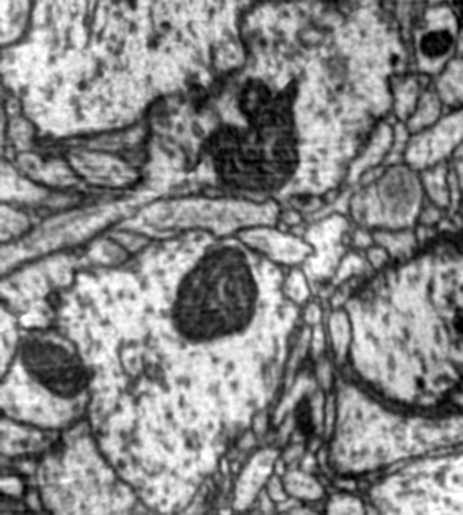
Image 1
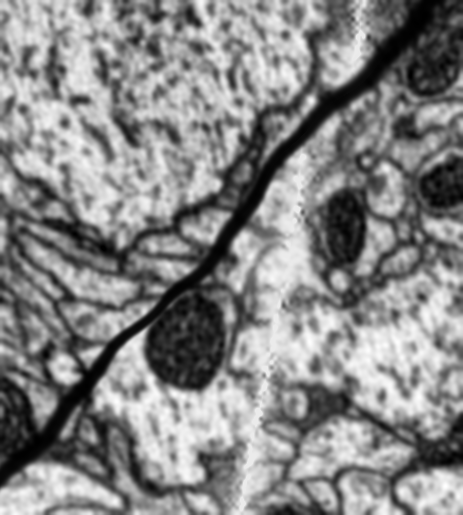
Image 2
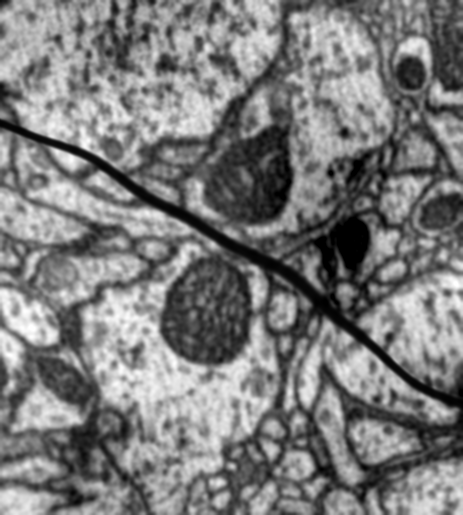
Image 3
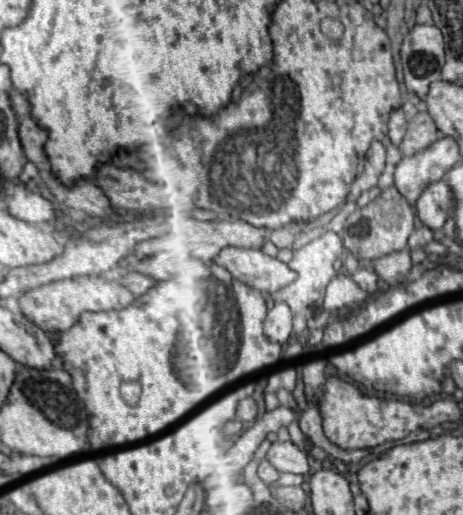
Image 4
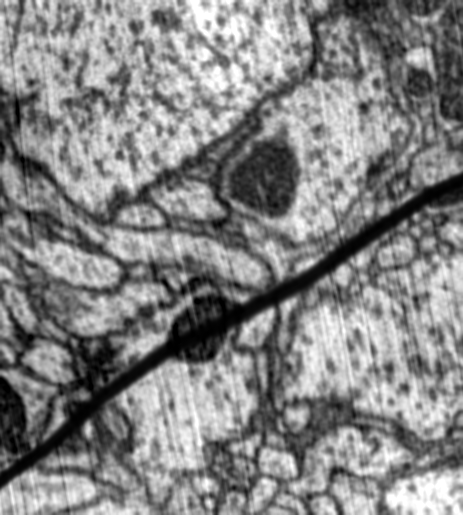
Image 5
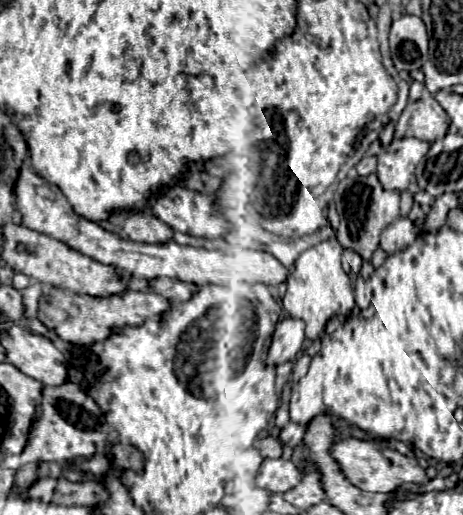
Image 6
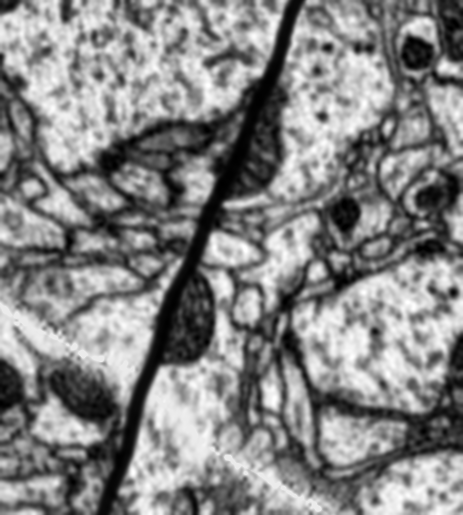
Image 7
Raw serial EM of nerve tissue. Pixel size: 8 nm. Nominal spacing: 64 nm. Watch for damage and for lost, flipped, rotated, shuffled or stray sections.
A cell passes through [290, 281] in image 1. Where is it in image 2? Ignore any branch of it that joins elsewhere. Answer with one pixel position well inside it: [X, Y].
[252, 343]

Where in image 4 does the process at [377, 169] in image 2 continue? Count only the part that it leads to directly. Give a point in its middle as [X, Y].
[428, 167]

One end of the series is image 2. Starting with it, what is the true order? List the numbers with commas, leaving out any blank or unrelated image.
2, 5, 6, 3, 7, 4, 1

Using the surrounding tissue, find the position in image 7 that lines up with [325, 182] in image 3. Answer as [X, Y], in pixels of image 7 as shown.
[322, 158]

